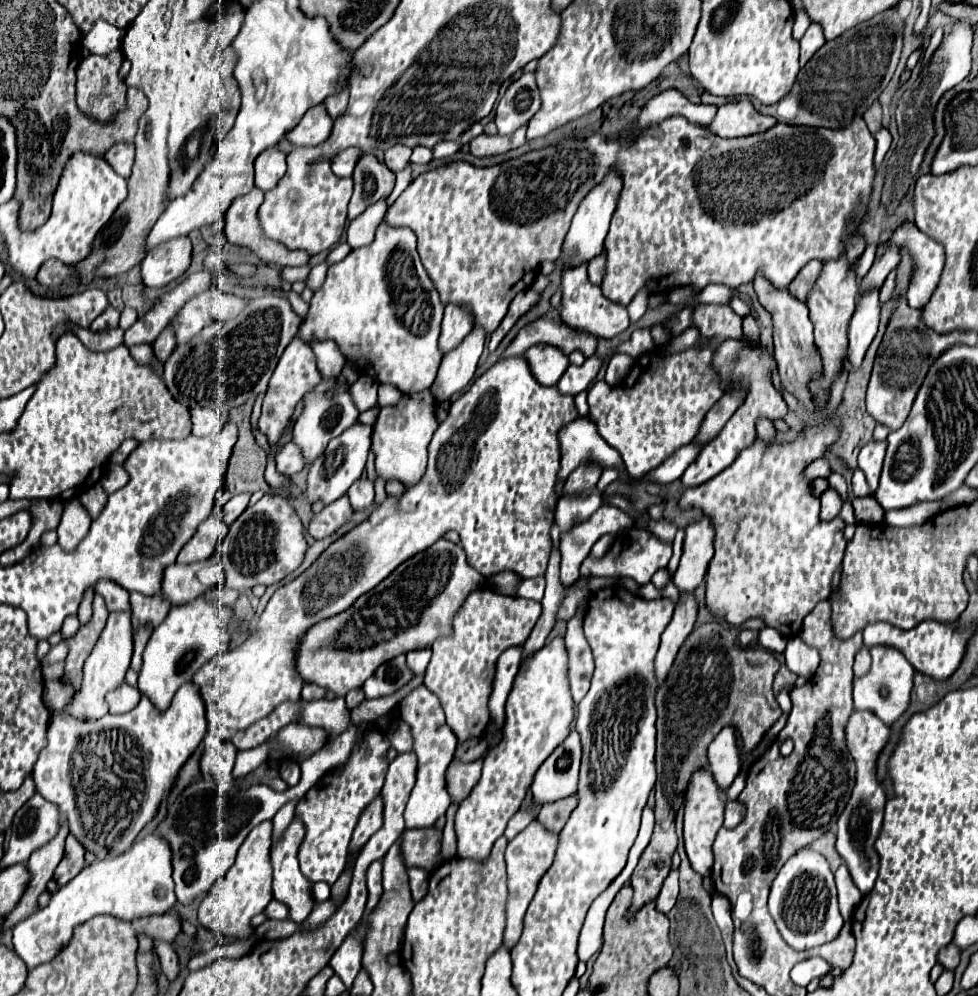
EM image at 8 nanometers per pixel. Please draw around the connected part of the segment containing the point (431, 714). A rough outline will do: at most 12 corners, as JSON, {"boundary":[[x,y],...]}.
{"boundary":[[435,694],[399,706],[417,756],[407,828],[433,826],[451,804],[445,774],[457,738]]}

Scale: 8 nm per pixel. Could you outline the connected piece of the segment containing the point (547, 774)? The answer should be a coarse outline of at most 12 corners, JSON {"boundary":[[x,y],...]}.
{"boundary":[[577,730],[553,750],[533,780],[533,802],[577,792]]}

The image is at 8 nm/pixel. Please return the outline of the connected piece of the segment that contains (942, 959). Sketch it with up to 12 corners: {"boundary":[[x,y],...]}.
{"boundary":[[946,946],[938,954],[937,962],[954,970],[961,957],[956,946]]}

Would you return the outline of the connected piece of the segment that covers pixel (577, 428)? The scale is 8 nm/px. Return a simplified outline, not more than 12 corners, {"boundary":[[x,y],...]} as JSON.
{"boundary":[[587,418],[561,430],[563,470],[555,492],[581,462],[615,466],[627,476],[621,456]]}

